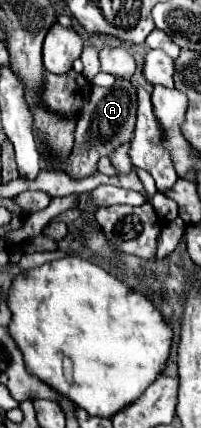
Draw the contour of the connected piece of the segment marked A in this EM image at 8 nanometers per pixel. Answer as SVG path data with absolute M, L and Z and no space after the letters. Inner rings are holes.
M117 79L113 87L91 87L89 103L85 105L85 111L81 111L77 129L75 129L75 145L73 151L65 163L65 173L73 179L89 177L97 171L97 159L109 157L115 147L131 141L133 129L135 129L135 117L137 117L137 91L131 83L125 79Z

